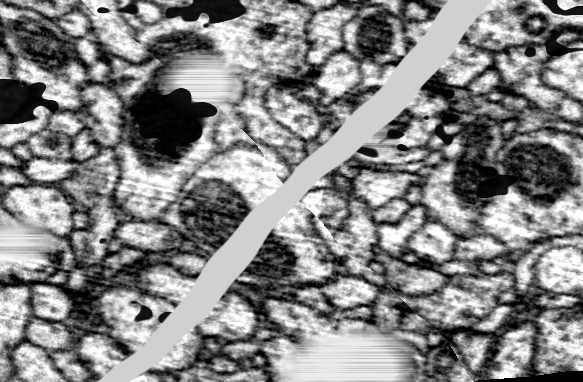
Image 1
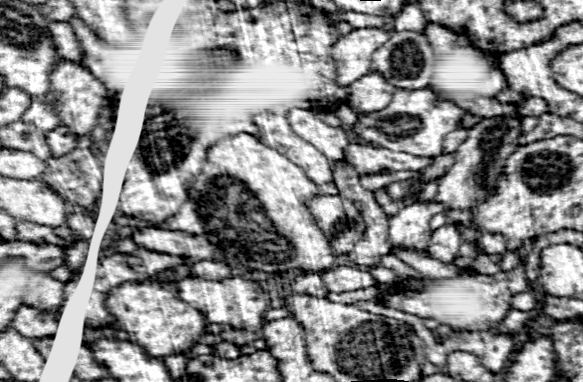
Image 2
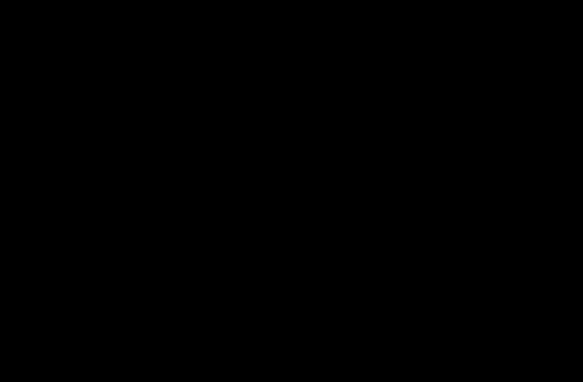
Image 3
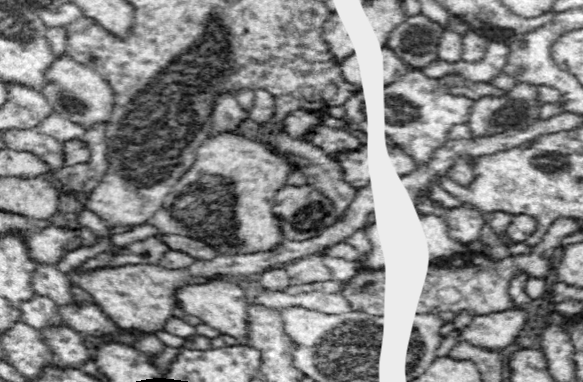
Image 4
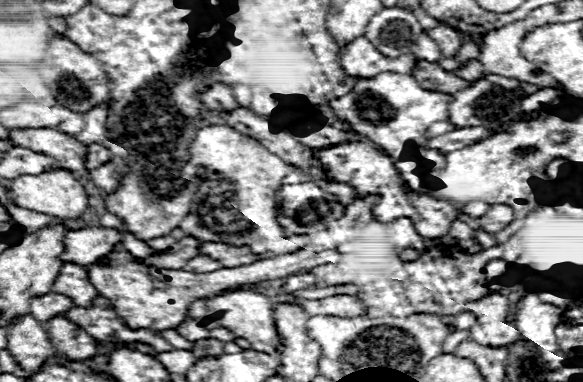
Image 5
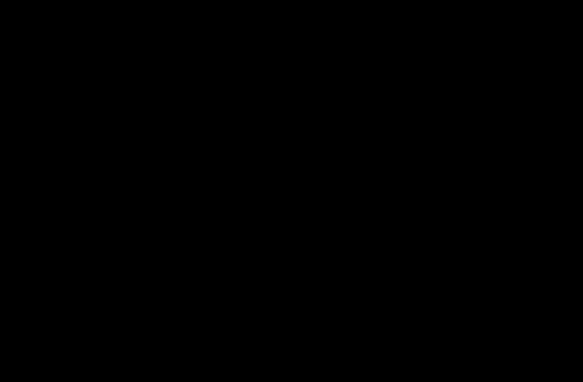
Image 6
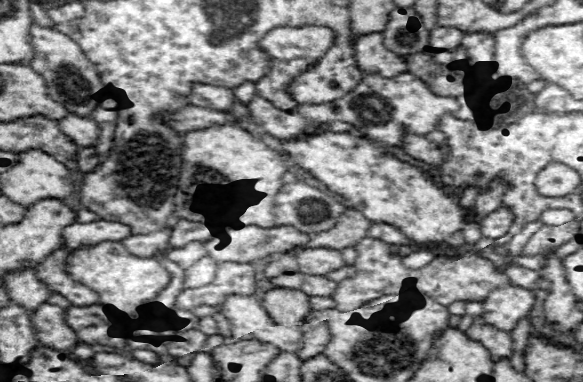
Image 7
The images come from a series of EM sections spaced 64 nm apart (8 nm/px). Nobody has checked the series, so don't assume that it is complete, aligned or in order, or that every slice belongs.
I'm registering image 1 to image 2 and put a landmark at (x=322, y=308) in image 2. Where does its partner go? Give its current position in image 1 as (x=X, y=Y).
(x=326, y=325)

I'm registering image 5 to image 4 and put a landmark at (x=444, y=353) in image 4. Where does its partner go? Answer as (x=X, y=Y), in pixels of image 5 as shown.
(x=441, y=358)

